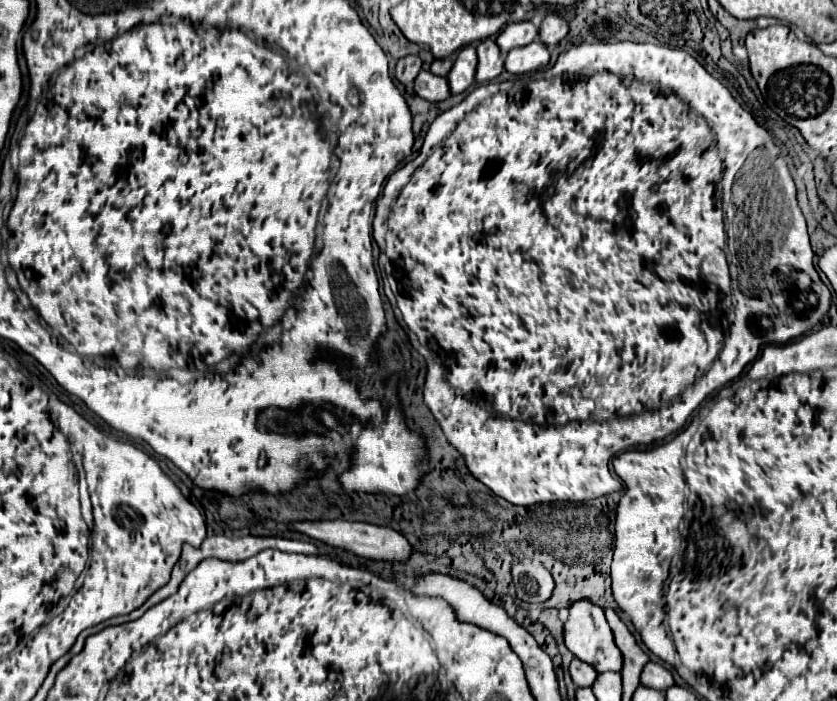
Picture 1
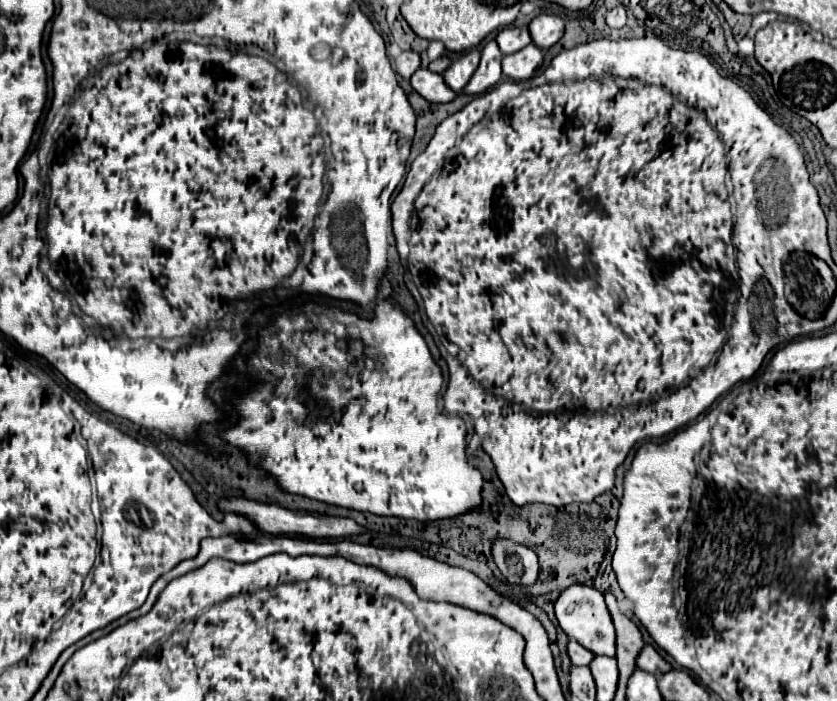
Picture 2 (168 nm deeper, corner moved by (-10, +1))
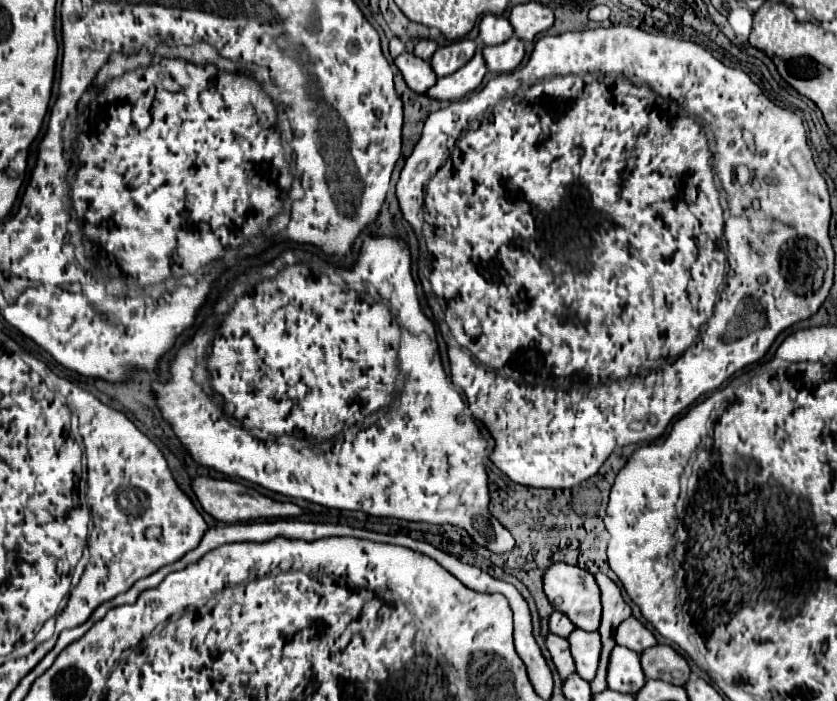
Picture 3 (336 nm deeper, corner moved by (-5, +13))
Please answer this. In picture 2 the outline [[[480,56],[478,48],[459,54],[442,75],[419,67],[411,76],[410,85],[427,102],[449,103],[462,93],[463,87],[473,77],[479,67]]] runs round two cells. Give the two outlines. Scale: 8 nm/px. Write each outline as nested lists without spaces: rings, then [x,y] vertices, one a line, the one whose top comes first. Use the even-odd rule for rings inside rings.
[[[473,48],[462,54],[459,54],[456,59],[450,63],[447,70],[443,72],[443,79],[445,84],[456,92],[457,95],[462,93],[463,87],[467,85],[473,73],[479,67],[480,61],[480,50],[478,48]]]
[[[419,67],[419,69],[415,70],[410,82],[415,93],[423,96],[427,102],[434,104],[449,103],[458,96],[456,92],[453,92],[453,90],[445,84],[443,75],[431,72],[428,68]]]

